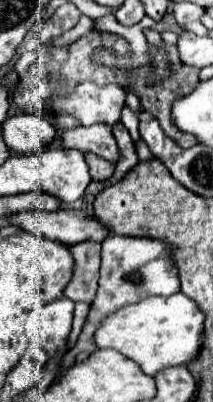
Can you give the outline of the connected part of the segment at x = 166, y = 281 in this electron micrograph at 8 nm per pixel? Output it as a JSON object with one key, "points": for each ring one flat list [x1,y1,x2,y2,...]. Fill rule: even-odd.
{"points":[[108,235,102,241,102,249,100,249,100,257,102,257,102,265,100,265,100,287,96,293,96,299,90,307,88,313,88,321,76,341,76,345,64,353,64,357,60,359,60,369,56,373,58,381,68,367,74,365,76,355,86,351,86,353,94,353,98,347,94,343,94,333,98,329,98,325,102,323,104,317,108,317,110,313,130,305,130,303,138,303,146,297,152,295,174,295,180,291,180,277,178,277,178,267,172,259,172,249,166,241,160,239,150,239,150,237,124,237,124,235]]}

